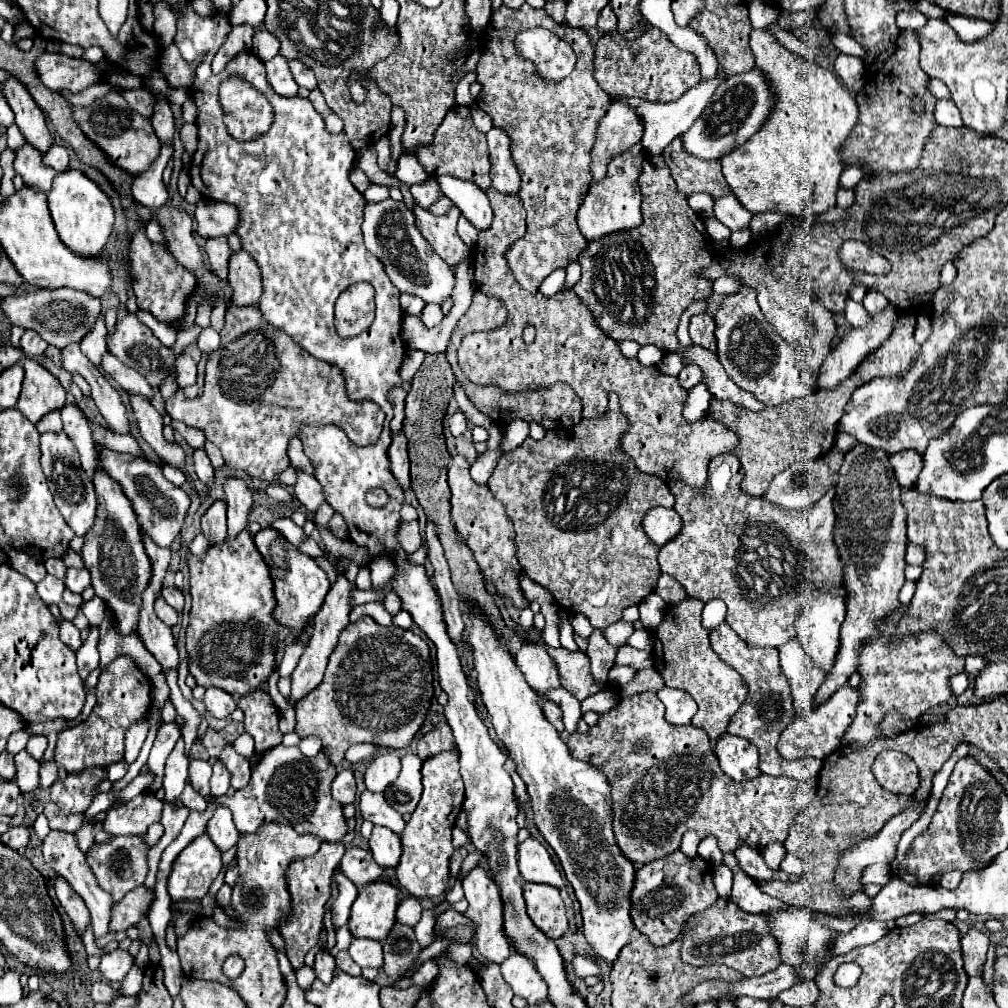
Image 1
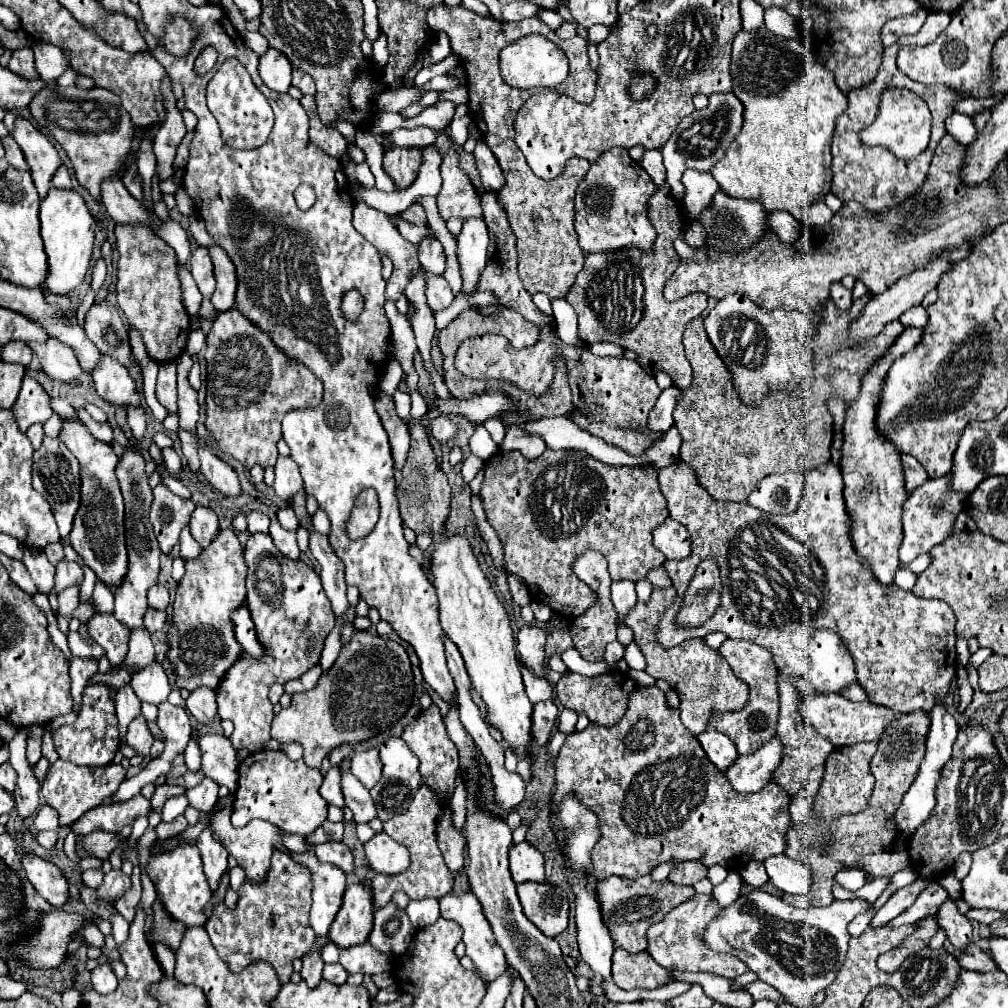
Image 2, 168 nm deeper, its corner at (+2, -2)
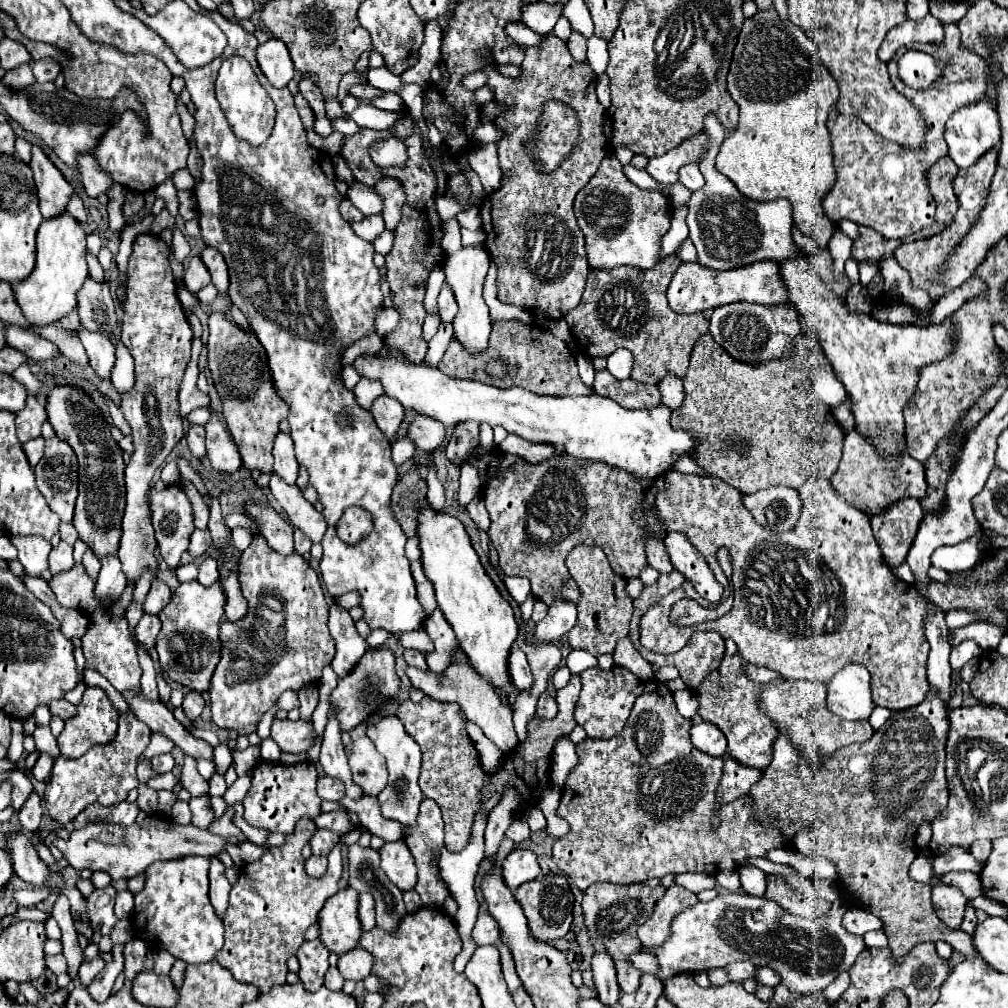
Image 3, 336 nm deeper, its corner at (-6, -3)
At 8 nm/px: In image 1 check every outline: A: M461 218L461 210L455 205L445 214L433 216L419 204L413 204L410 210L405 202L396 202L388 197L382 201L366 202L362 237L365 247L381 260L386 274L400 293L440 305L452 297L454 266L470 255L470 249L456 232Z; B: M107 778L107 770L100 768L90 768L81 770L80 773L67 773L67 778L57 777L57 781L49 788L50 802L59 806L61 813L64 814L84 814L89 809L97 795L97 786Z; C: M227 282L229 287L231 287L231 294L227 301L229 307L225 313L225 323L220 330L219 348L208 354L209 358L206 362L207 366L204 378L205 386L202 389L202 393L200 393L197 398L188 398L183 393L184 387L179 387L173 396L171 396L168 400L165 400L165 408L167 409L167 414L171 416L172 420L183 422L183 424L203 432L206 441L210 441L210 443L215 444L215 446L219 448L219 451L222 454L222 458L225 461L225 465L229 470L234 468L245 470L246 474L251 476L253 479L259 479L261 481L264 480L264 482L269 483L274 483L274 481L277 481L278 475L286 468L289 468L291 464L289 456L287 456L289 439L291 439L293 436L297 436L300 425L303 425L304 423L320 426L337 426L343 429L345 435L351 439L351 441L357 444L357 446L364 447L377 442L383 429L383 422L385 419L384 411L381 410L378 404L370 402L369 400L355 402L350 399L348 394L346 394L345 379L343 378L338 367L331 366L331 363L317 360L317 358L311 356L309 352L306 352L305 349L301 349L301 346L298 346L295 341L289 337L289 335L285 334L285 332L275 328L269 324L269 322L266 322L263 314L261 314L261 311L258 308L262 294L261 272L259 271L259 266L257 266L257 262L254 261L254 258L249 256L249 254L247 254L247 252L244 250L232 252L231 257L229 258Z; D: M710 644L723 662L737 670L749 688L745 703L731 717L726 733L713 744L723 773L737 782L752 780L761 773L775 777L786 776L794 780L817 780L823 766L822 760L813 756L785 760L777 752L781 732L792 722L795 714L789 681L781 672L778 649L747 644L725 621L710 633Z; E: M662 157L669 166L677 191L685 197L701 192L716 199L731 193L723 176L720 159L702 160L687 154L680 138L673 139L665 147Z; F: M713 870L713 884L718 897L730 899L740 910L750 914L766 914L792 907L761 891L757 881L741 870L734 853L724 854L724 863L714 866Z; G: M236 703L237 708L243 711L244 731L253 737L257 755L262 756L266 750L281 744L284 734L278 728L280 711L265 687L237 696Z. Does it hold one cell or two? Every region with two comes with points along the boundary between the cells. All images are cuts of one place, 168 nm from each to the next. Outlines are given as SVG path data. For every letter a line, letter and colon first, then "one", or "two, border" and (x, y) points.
A: two, border (412, 210), (414, 225), (420, 235), (453, 269)
B: one
C: two, border (229, 306), (231, 304), (257, 306)
D: two, border (726, 733), (739, 735), (754, 745), (758, 753), (758, 769), (762, 772)
E: one
F: two, border (724, 862), (732, 874), (729, 898)
G: one

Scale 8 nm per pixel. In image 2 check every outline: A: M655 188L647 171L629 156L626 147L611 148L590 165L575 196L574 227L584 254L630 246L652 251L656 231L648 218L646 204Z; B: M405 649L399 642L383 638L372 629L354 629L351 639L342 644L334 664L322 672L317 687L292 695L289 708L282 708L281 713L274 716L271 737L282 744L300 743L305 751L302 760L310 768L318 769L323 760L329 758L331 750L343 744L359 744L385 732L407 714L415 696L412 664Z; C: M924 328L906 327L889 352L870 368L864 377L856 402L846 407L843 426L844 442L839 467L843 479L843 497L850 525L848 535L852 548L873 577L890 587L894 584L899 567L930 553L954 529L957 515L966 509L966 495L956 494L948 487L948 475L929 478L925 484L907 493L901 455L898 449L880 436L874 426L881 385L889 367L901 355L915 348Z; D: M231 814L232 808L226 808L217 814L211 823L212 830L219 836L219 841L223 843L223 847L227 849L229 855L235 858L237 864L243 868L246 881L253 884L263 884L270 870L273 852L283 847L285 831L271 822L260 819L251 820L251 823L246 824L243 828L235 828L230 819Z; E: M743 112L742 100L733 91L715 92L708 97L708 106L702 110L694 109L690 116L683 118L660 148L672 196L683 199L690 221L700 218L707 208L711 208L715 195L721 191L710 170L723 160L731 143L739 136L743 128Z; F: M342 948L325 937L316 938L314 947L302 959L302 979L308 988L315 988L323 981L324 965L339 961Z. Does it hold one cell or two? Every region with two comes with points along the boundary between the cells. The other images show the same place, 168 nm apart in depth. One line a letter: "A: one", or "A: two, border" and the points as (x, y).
A: one
B: one
C: two, border (908, 493), (903, 502), (901, 513), (903, 537), (898, 550), (898, 559), (902, 564)
D: one
E: two, border (709, 172), (688, 168), (680, 178), (680, 182), (685, 188), (683, 198)
F: two, border (328, 939), (320, 949), (321, 959), (324, 964)

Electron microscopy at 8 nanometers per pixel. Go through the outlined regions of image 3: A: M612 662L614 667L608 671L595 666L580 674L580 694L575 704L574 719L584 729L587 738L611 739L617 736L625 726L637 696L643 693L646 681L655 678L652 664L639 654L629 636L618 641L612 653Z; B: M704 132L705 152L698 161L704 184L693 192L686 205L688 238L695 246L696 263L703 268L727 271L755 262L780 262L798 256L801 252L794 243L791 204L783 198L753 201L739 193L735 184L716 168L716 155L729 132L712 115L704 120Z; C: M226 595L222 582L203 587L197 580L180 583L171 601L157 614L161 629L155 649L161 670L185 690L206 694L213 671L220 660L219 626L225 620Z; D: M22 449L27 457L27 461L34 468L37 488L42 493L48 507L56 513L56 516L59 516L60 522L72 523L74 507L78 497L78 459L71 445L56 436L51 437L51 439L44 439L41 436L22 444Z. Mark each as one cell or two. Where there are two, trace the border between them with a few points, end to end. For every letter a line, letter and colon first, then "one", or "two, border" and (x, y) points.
A: two, border (614, 665), (628, 668), (645, 682)
B: one
C: one
D: two, border (44, 439), (42, 456), (34, 467)

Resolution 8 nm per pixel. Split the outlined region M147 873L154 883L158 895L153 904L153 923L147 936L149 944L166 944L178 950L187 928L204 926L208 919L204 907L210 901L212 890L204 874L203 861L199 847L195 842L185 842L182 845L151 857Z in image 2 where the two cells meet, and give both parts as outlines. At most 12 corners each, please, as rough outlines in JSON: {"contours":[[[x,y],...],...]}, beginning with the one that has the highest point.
{"contours":[[[185,842],[151,857],[165,910],[187,928],[208,922],[212,890],[200,850]],[[160,896],[153,904],[149,944],[178,950],[187,927],[165,910]]]}

